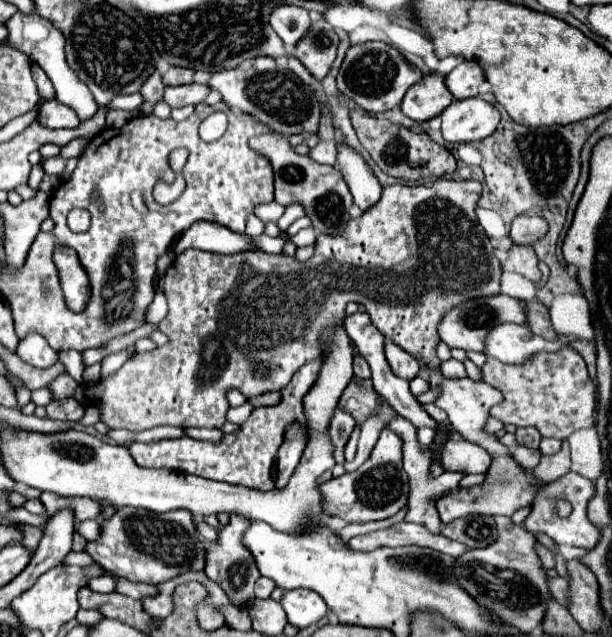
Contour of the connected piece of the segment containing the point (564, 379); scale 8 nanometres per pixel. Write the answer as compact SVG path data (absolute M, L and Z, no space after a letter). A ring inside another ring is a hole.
M563 346L557 352L541 352L533 356L529 364L521 366L487 358L481 370L483 380L505 394L505 400L491 410L491 416L499 418L503 424L535 426L541 436L553 436L559 440L569 438L575 430L595 426L595 382L587 372L585 360L569 346Z

